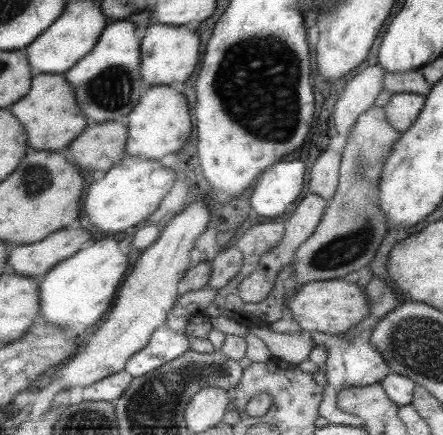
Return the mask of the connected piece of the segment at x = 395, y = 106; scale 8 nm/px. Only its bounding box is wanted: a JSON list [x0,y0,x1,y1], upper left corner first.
[384,93,425,133]

